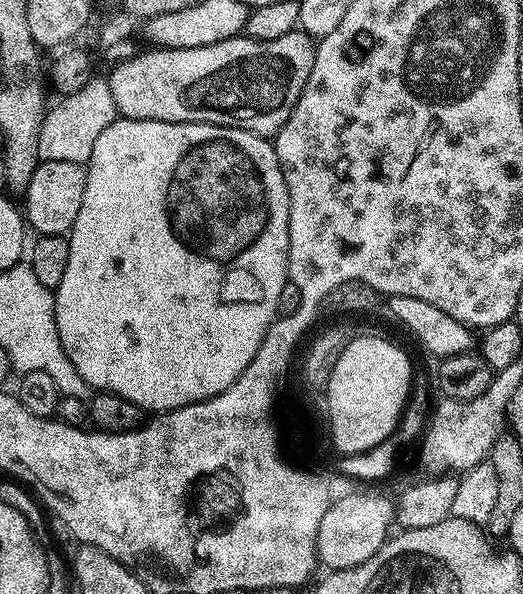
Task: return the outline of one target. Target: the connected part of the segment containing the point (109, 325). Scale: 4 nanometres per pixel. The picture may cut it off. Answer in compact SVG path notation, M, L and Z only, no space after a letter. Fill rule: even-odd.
M117 119L97 138L93 143L93 155L85 166L87 170L87 182L85 183L85 199L81 199L81 211L77 211L77 219L73 223L69 234L69 263L65 266L65 276L62 277L55 294L56 327L60 335L61 346L65 355L69 357L73 367L80 372L81 377L92 390L112 393L121 399L129 399L139 409L151 415L168 413L174 409L180 409L186 405L192 405L198 401L204 401L210 397L221 395L221 391L229 388L249 367L249 363L257 355L269 327L277 320L279 313L279 300L281 299L281 287L289 280L287 276L287 252L289 251L289 191L285 187L283 172L279 166L279 160L275 154L274 144L266 136L258 133L250 133L244 129L233 127L221 127L220 125L206 125L205 123L169 123L168 121L132 121L130 119Z

